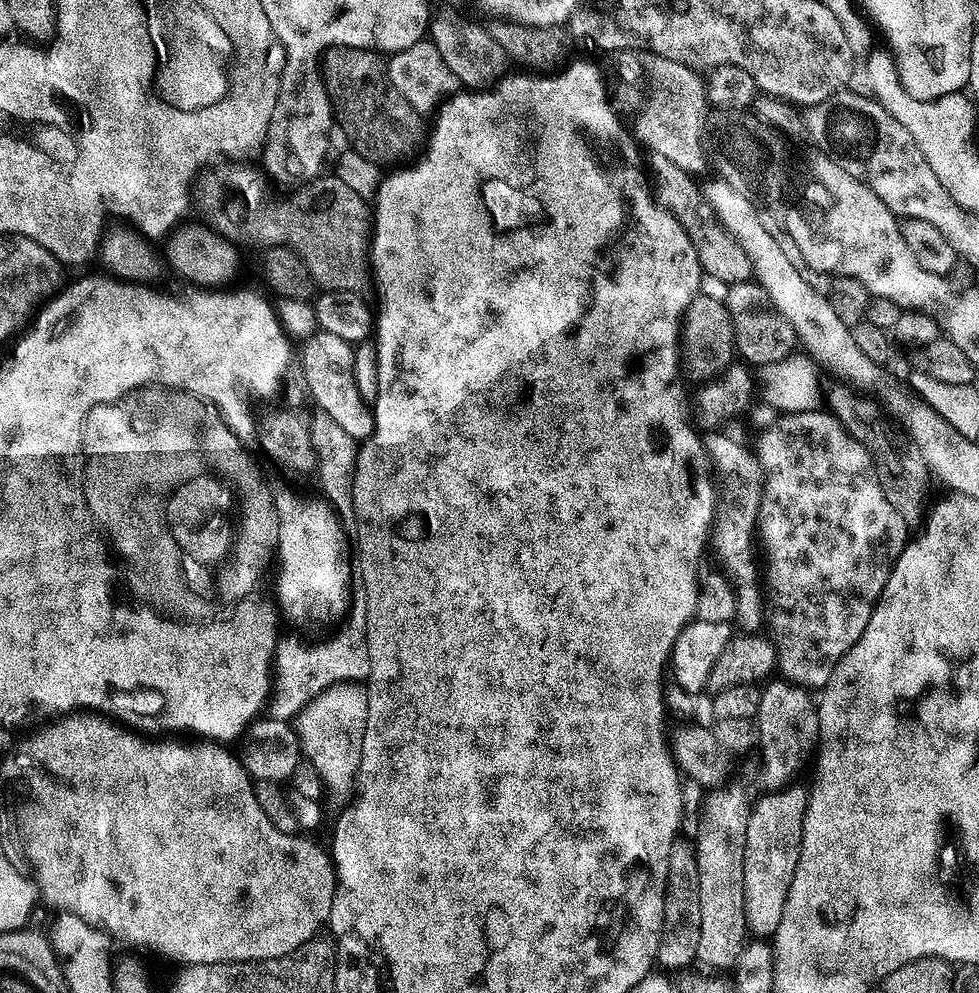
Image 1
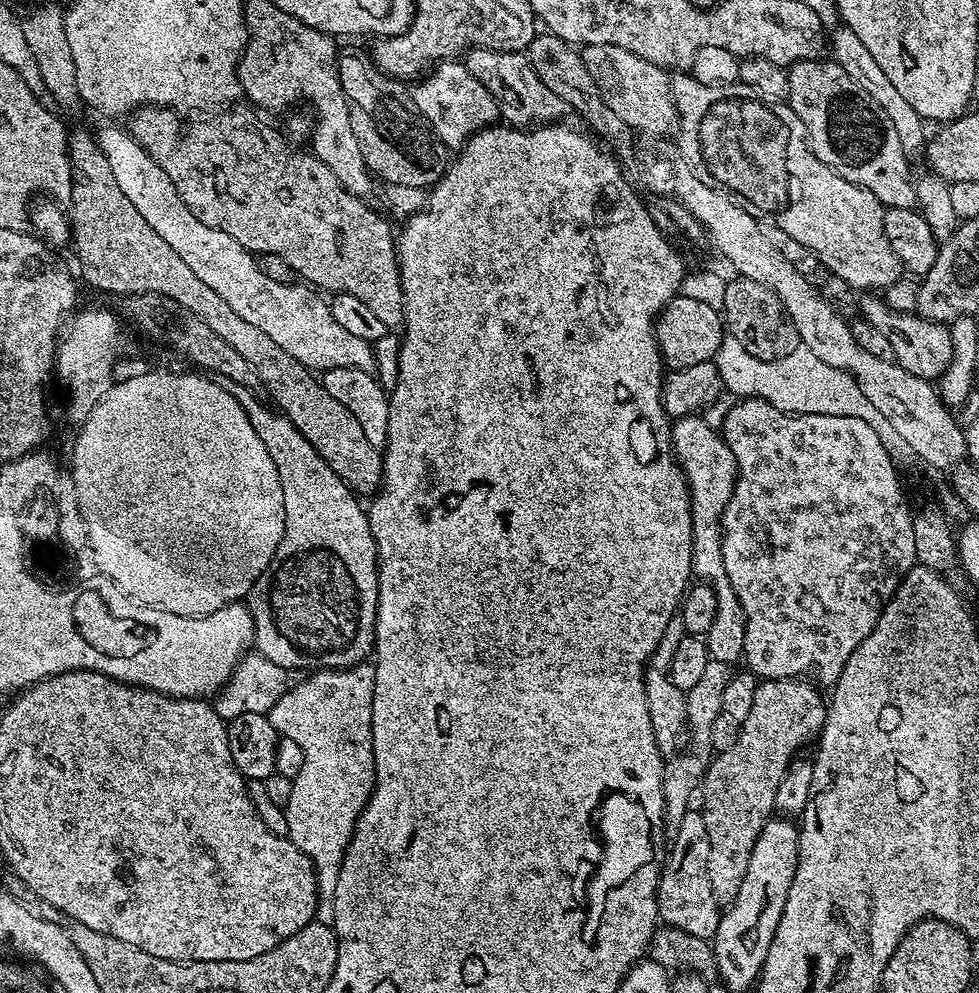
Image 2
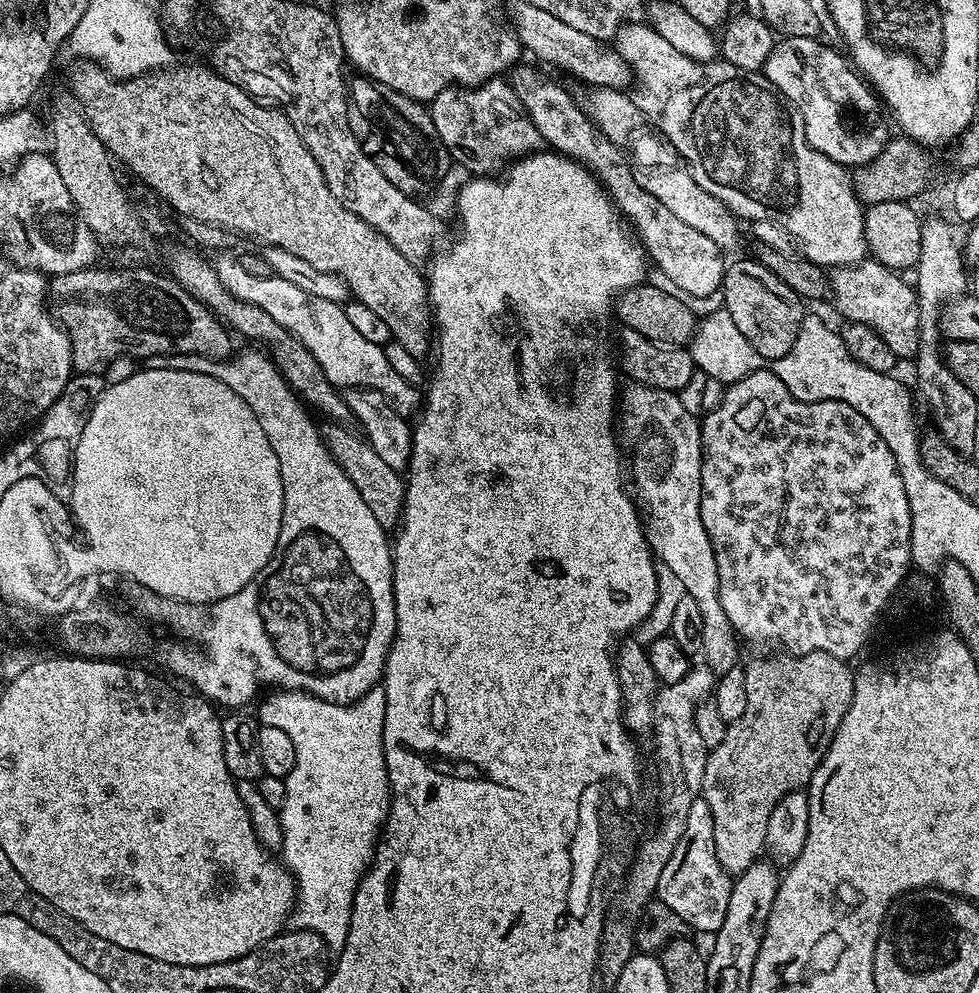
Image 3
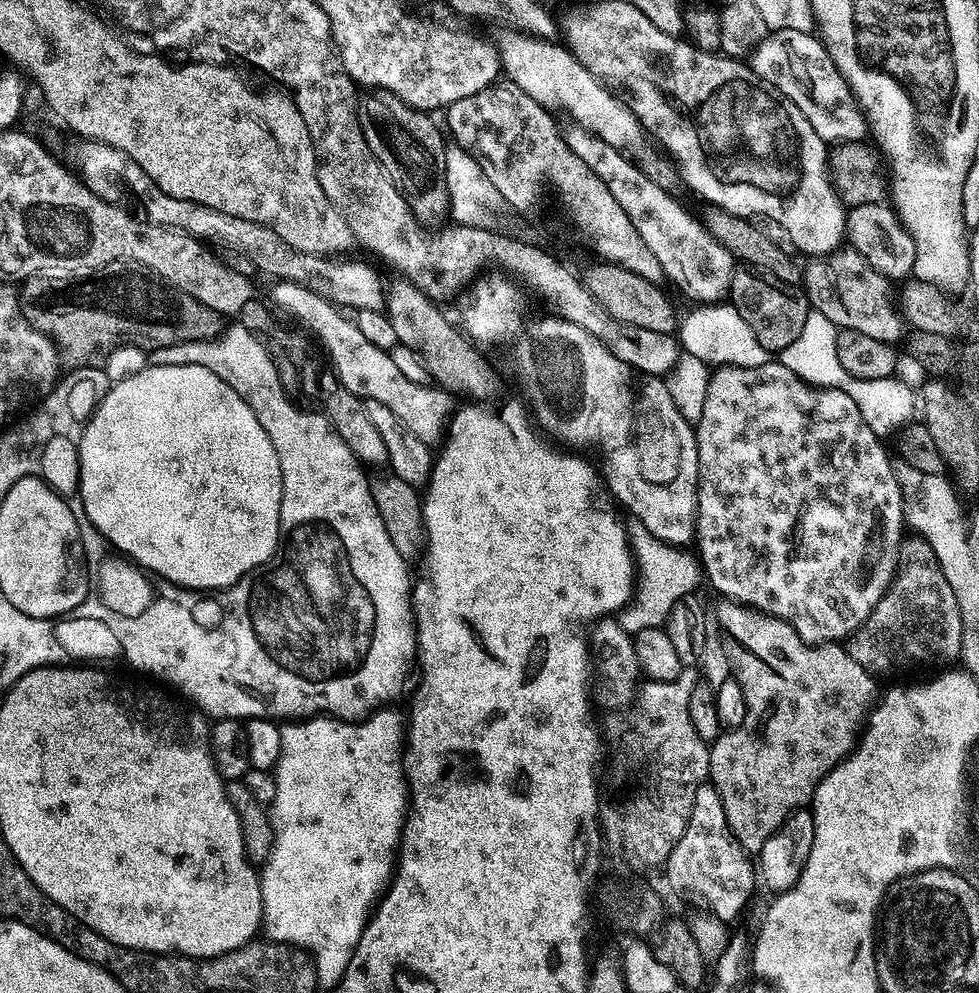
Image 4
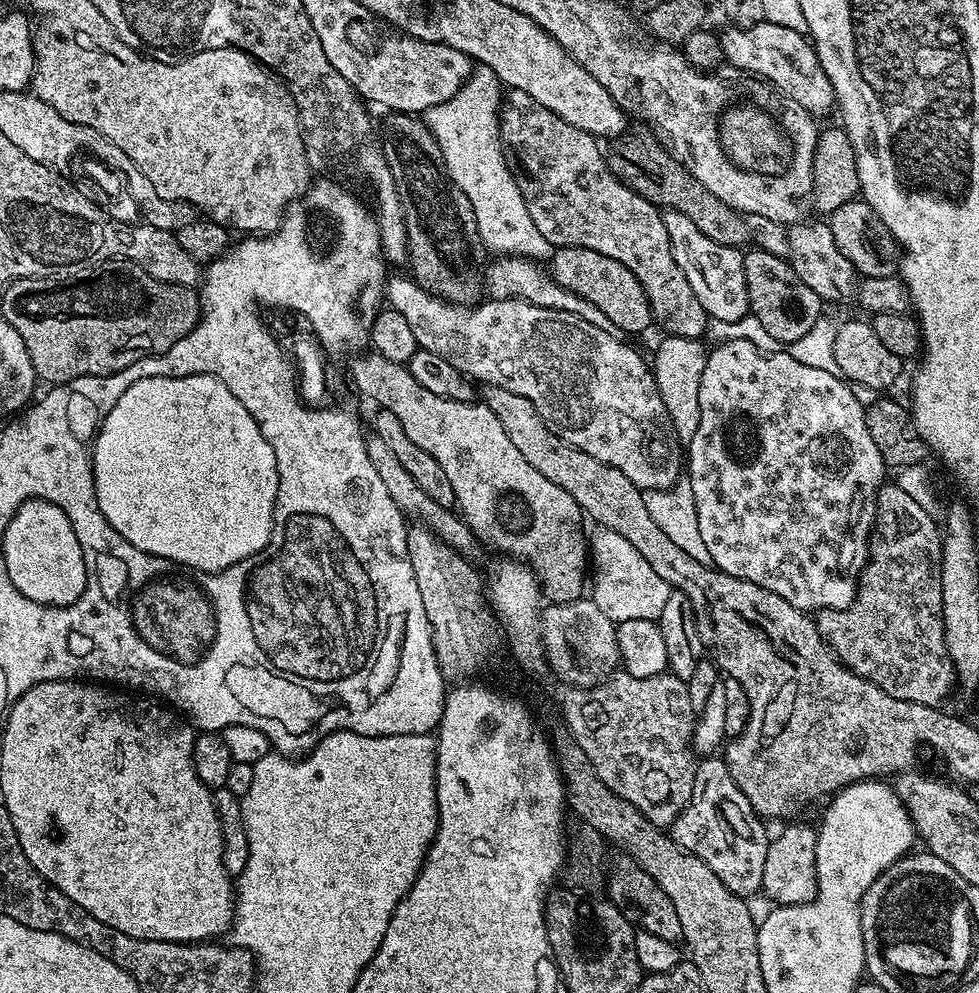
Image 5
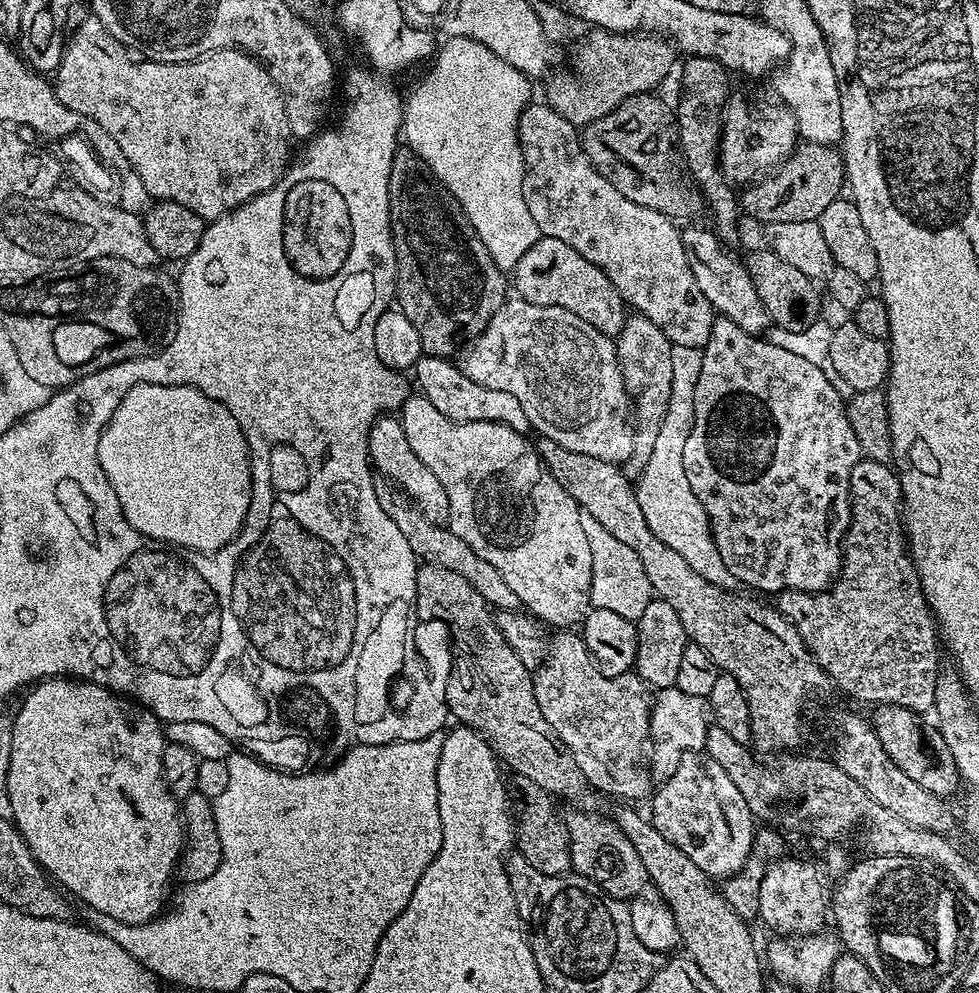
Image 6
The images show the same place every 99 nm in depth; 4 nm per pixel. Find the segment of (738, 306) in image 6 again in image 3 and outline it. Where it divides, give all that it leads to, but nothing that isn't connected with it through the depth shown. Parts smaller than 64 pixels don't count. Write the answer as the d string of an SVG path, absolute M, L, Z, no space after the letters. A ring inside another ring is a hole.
M523 64L511 69L510 83L519 107L534 122L538 134L542 134L544 138L544 144L549 149L559 152L561 156L571 156L573 160L583 164L608 189L608 195L620 209L621 217L627 220L634 229L645 252L648 253L651 263L655 267L656 264L660 267L661 274L673 284L671 287L677 293L688 297L690 295L706 296L721 291L726 267L725 253L721 248L714 242L710 242L710 238L706 238L706 234L702 234L702 230L694 230L694 226L686 226L686 222L682 222L677 216L670 214L662 203L638 184L632 173L629 157L618 145L607 138L581 105L580 108L576 105L575 98L562 85L555 84L552 80L544 80L543 74L538 69Z

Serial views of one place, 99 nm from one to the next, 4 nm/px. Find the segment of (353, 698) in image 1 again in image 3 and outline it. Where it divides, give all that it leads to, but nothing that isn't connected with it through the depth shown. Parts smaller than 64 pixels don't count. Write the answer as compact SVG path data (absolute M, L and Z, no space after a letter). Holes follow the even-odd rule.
M377 686L353 704L326 702L309 692L276 690L269 696L272 697L260 708L259 719L286 730L296 751L294 770L283 777L285 804L278 811L280 836L284 839L282 863L296 881L296 902L290 913L290 924L293 929L305 928L323 936L329 949L339 950L346 942L356 887L371 865L384 821L388 819L388 807L392 805L384 757L386 694L383 687Z

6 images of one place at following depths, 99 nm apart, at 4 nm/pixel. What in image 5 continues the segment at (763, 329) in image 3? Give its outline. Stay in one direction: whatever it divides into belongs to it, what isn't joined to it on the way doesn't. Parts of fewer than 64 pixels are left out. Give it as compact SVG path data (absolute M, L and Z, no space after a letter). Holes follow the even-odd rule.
M761 250L744 252L744 269L746 270L746 290L751 315L756 315L758 323L764 327L768 336L777 340L777 345L787 346L798 342L802 334L810 334L810 326L822 318L822 301L802 278L794 271L791 263L782 257Z

